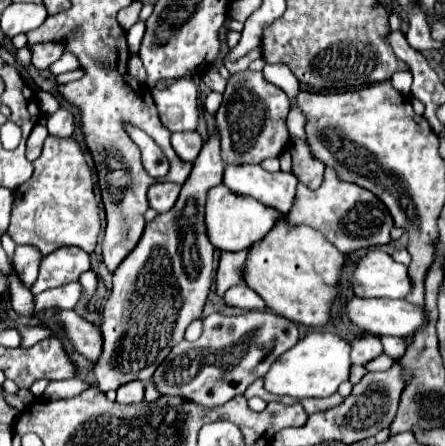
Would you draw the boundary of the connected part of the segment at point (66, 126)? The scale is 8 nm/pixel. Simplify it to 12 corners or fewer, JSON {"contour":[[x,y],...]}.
{"contour":[[58,110],[48,118],[48,134],[68,138],[74,114]]}

